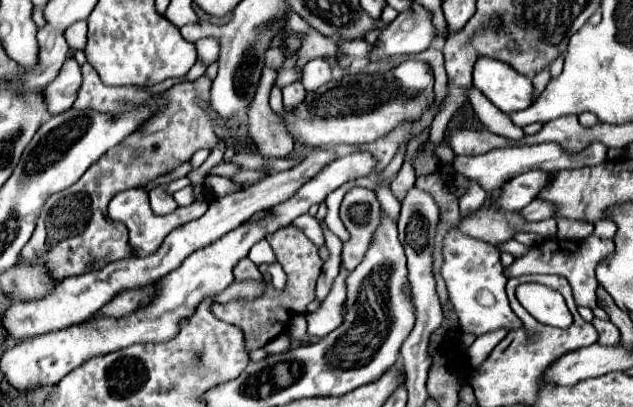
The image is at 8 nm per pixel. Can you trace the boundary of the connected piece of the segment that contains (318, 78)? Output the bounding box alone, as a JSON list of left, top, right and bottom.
[303,57,331,91]

